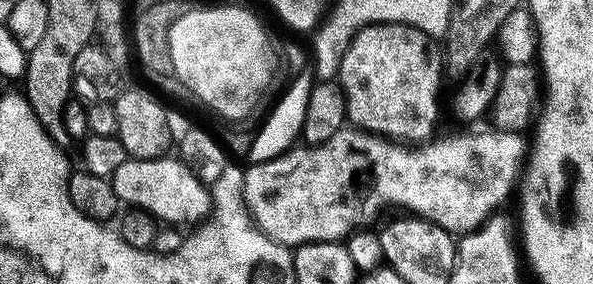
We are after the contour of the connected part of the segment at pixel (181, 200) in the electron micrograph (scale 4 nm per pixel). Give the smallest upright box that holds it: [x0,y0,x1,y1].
[111,156,212,222]

